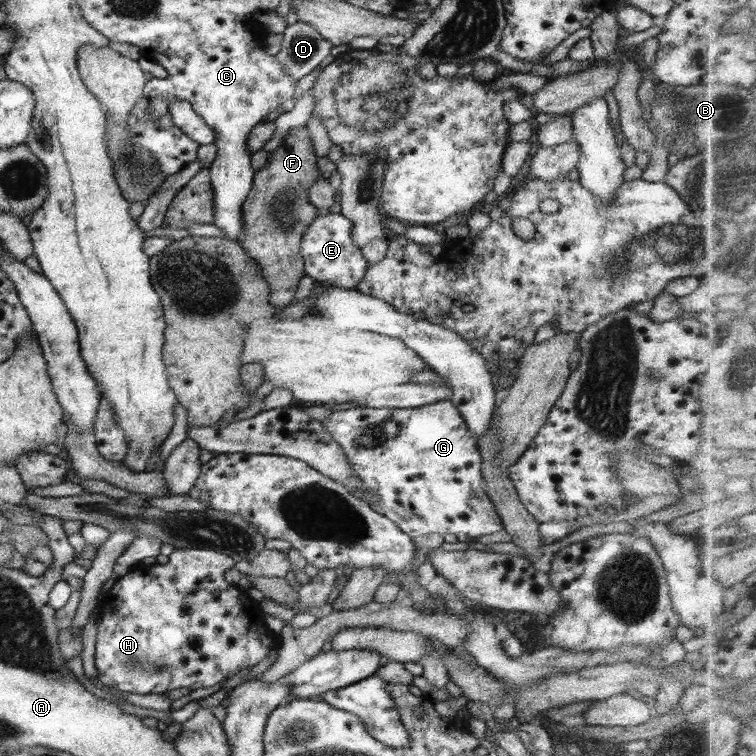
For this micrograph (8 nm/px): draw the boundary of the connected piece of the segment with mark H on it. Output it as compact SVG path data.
M197 547L174 549L168 557L169 562L166 564L150 561L134 567L125 575L119 577L113 584L112 590L105 592L104 598L99 602L97 609L100 621L96 630L94 661L98 679L108 687L124 692L134 692L134 694L164 694L170 692L170 690L176 690L176 688L190 688L192 691L197 688L208 688L208 686L214 686L214 684L224 680L228 675L234 676L245 668L252 668L277 647L278 636L265 626L265 614L260 604L253 601L245 590L239 586L232 586L224 579L226 570L235 566L234 559L217 550Z

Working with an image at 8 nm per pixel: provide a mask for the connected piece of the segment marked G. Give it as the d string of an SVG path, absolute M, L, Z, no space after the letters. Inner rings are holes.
M449 398L420 408L356 407L334 411L321 424L346 454L353 476L363 483L361 488L379 499L376 509L379 514L394 521L413 540L438 533L453 534L459 542L471 543L503 528L501 518L485 494L476 434L468 430L464 417Z

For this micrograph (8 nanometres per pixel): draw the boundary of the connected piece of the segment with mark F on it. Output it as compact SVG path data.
M304 127L291 129L282 144L268 153L268 163L254 174L252 190L242 204L242 236L238 242L262 270L263 278L270 284L270 304L284 308L294 300L298 282L304 276L304 258L300 254L300 241L310 222L318 217L317 208L309 199L308 191L316 179L326 179L319 170L318 156L314 154L312 140Z

